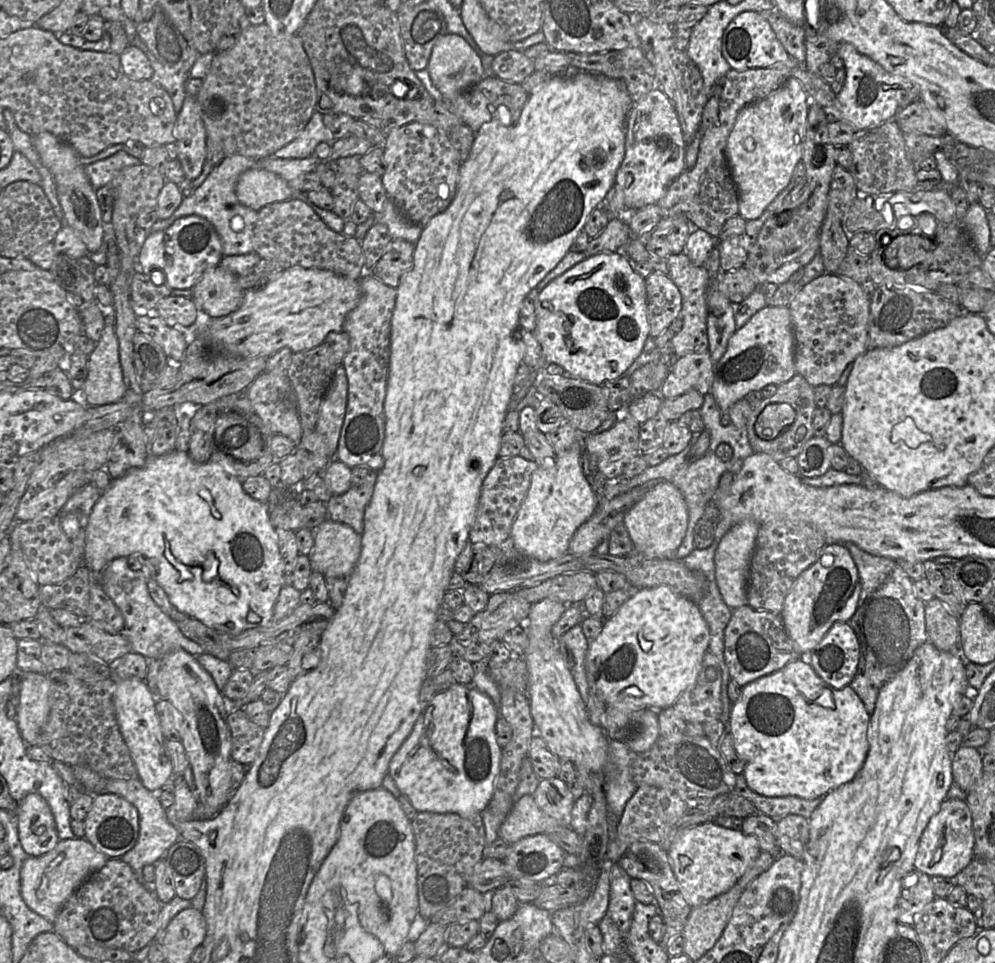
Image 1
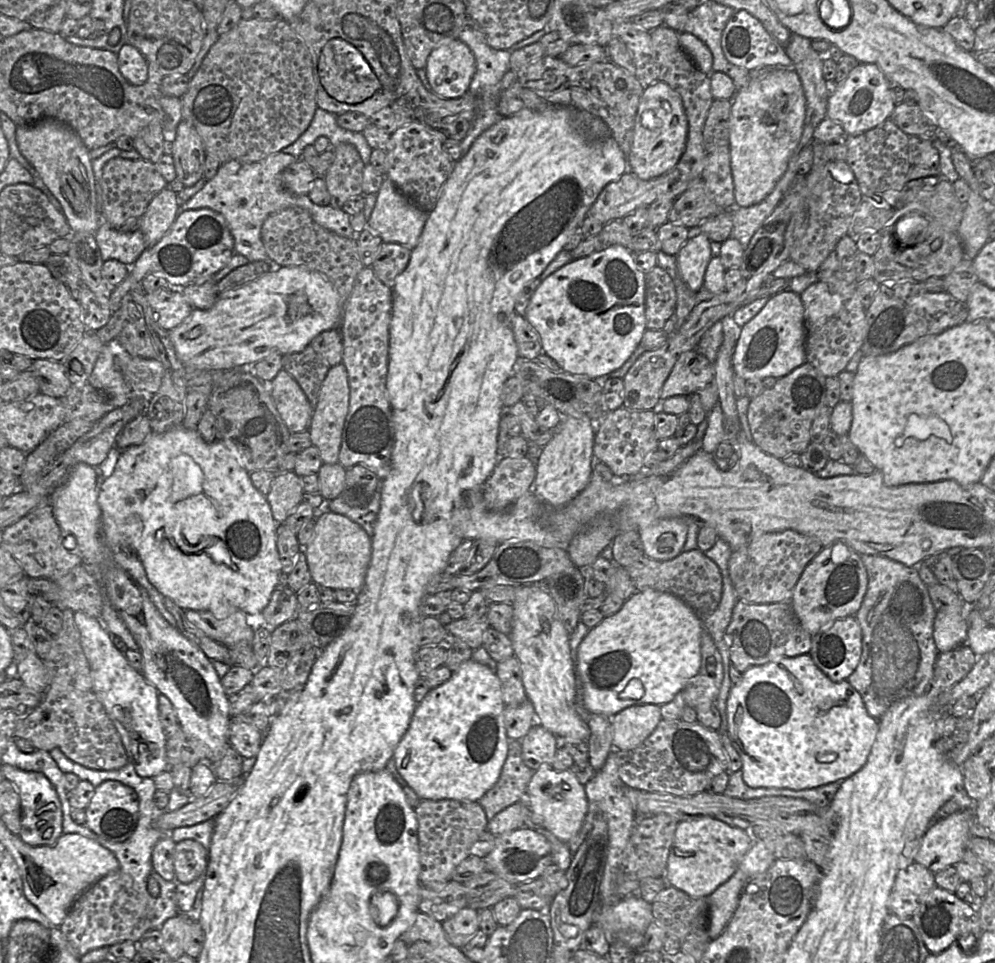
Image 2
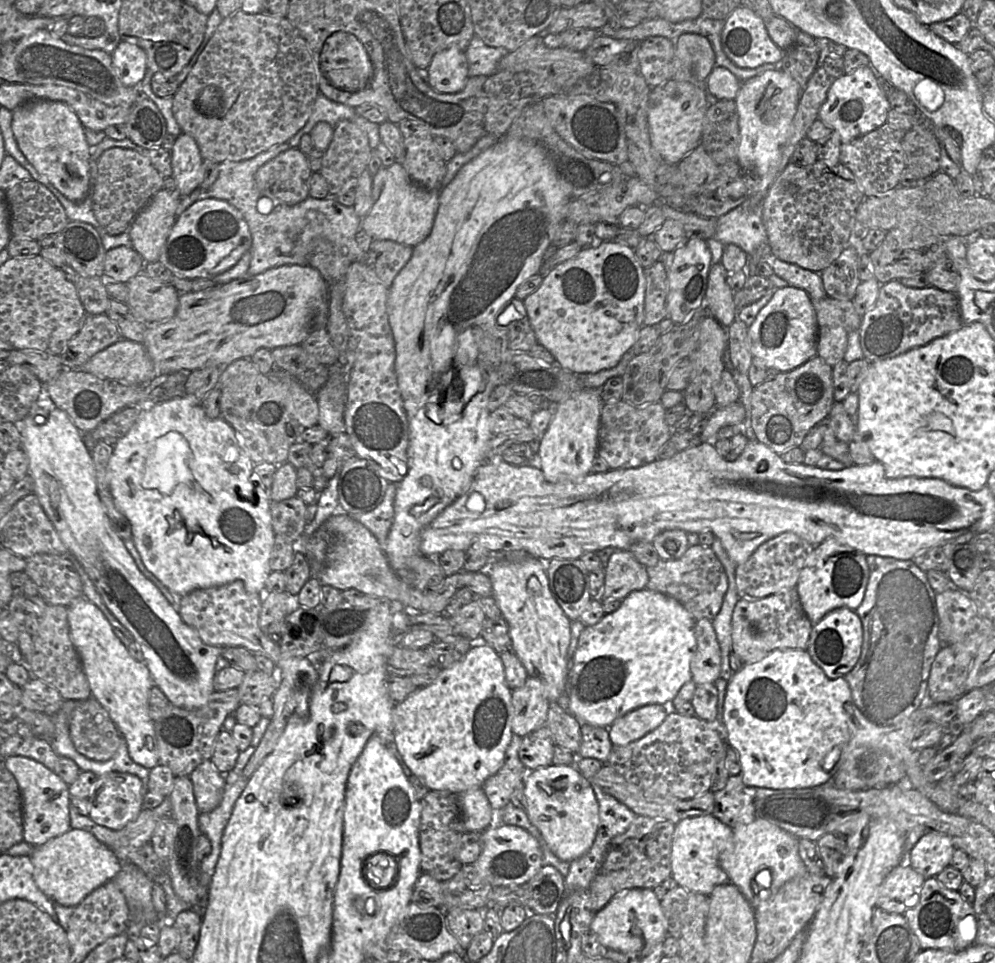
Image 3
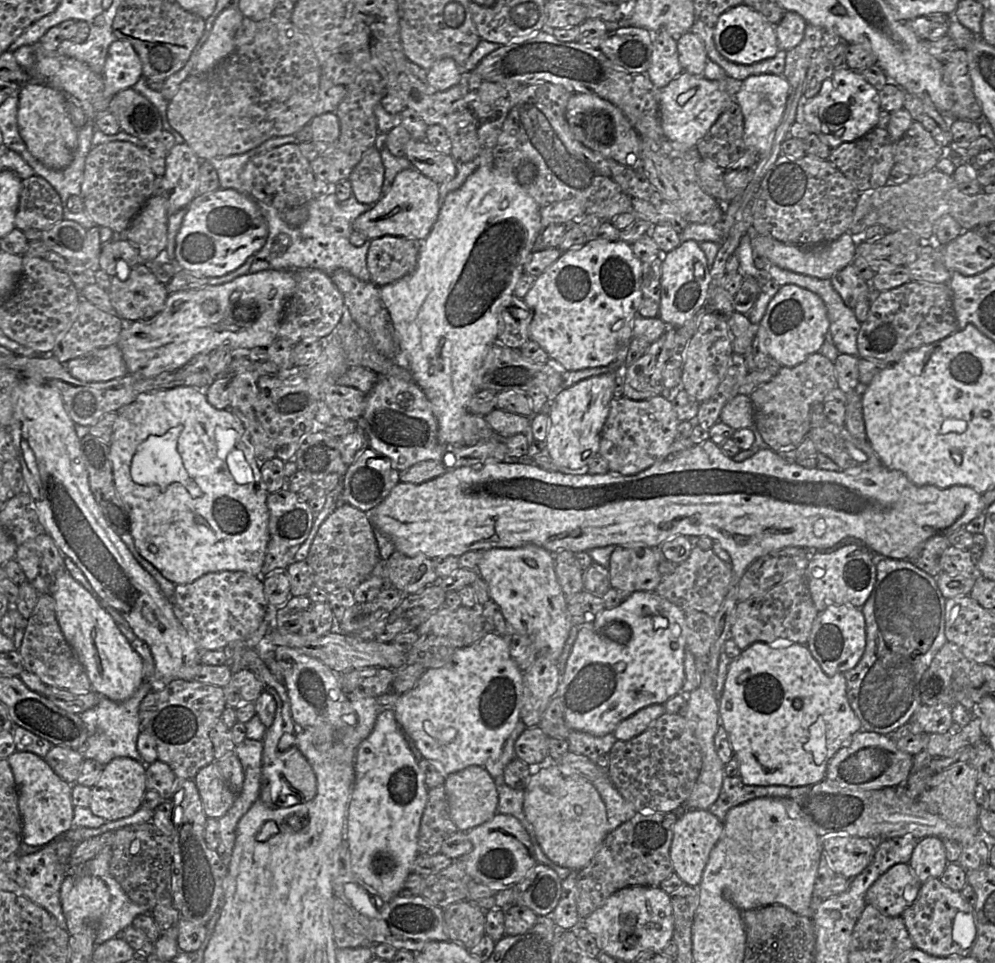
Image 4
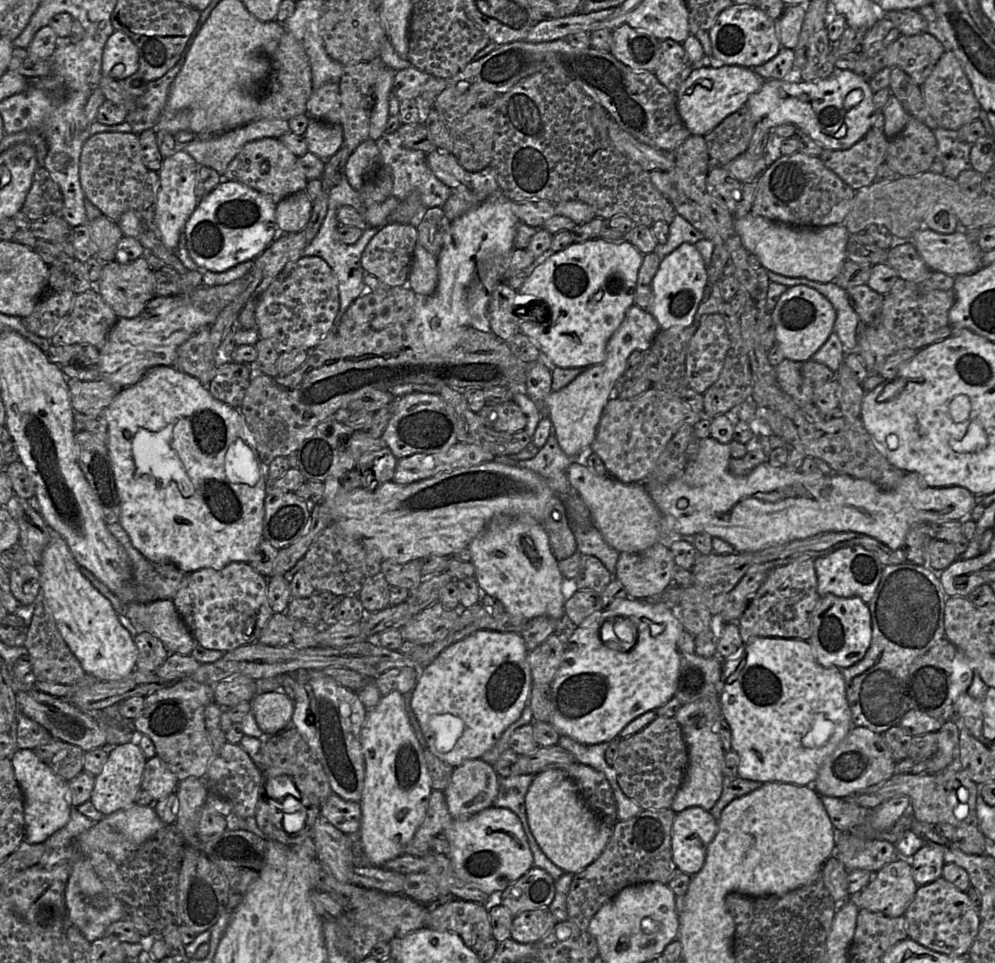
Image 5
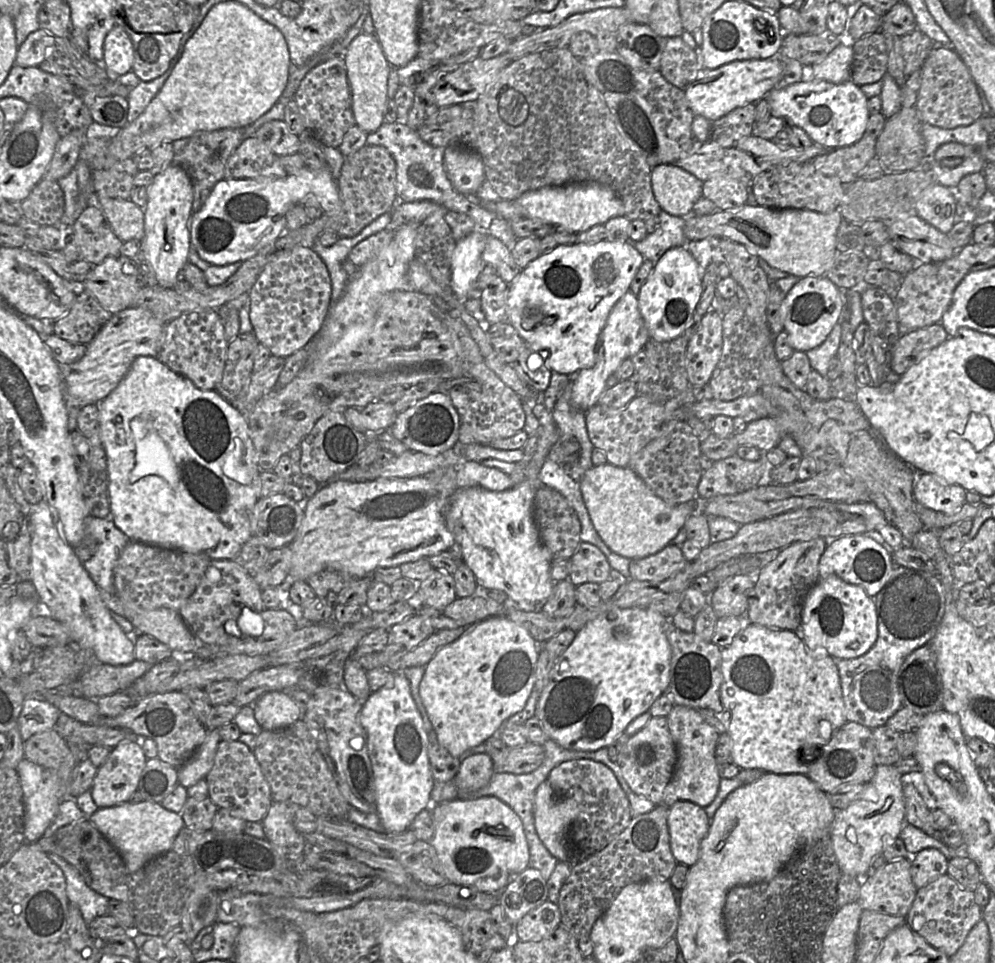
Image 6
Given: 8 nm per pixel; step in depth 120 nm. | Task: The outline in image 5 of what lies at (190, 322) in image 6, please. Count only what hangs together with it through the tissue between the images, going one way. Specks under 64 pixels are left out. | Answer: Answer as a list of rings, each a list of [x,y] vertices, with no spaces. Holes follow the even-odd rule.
[[[206,326],[199,329],[180,345],[173,365],[179,371],[197,378],[206,387],[217,369],[209,340],[210,328]]]

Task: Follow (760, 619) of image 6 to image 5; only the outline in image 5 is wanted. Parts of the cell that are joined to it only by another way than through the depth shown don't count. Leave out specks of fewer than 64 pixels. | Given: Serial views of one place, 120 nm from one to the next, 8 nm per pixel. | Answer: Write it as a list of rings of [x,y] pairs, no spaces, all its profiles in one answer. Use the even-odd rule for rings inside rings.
[[[801,557],[769,571],[765,581],[754,596],[748,598],[748,604],[737,621],[740,636],[744,643],[755,637],[793,638],[807,641],[810,639],[812,612],[820,599],[817,592],[814,560],[815,558],[811,557]]]

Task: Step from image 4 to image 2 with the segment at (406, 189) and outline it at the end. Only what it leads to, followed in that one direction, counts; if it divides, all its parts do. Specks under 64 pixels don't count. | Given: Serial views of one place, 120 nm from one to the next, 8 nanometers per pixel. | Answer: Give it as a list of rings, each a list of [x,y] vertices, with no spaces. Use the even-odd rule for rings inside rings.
[[[385,176],[367,228],[374,231],[384,243],[398,243],[413,250],[428,214],[408,200]]]

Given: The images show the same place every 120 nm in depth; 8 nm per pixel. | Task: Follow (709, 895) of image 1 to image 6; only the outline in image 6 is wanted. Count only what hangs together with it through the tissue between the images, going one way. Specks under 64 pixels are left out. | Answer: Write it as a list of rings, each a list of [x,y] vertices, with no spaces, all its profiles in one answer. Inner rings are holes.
[[[679,800],[669,807],[667,824],[670,847],[677,863],[691,867],[698,861],[701,842],[708,834],[710,822],[704,808],[693,802]]]

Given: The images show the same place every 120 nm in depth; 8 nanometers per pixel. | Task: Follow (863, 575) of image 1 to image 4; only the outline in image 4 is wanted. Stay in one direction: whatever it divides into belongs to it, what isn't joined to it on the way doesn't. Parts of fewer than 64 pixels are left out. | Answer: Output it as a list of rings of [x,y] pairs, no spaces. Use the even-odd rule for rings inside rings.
[[[879,557],[875,562],[876,565],[876,581],[874,588],[861,608],[866,622],[866,647],[865,651],[858,662],[858,664],[846,672],[844,676],[846,679],[846,693],[849,704],[854,713],[861,722],[861,730],[876,732],[884,735],[890,735],[893,731],[899,727],[908,723],[914,714],[915,710],[922,705],[920,696],[920,682],[923,674],[929,668],[933,658],[940,650],[940,648],[947,642],[944,633],[944,613],[945,613],[945,598],[941,594],[935,577],[929,575],[925,571],[919,569],[912,564],[908,559],[892,559],[887,557]]]

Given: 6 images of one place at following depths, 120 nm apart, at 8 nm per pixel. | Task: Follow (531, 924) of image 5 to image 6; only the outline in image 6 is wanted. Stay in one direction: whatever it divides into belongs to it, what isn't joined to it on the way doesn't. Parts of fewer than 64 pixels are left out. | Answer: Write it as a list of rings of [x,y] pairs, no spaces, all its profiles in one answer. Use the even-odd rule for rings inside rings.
[[[546,900],[539,907],[528,912],[516,925],[507,940],[508,946],[517,941],[540,941],[551,936],[561,924],[558,904]]]

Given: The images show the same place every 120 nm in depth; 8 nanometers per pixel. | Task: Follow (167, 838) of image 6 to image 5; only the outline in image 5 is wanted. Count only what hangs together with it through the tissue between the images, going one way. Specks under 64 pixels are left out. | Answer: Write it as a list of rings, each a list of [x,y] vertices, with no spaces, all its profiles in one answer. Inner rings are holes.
[[[136,803],[105,816],[104,820],[135,843],[145,842],[165,826],[154,807]]]

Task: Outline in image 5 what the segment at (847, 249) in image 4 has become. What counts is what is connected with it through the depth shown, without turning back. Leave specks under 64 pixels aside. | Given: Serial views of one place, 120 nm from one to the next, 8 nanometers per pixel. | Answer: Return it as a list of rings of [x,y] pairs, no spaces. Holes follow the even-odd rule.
[[[749,213],[742,218],[735,219],[734,228],[745,249],[749,253],[755,254],[766,269],[781,275],[803,277],[821,283],[828,283],[838,276],[847,259],[846,245],[850,233],[843,223],[822,227],[793,226]]]

